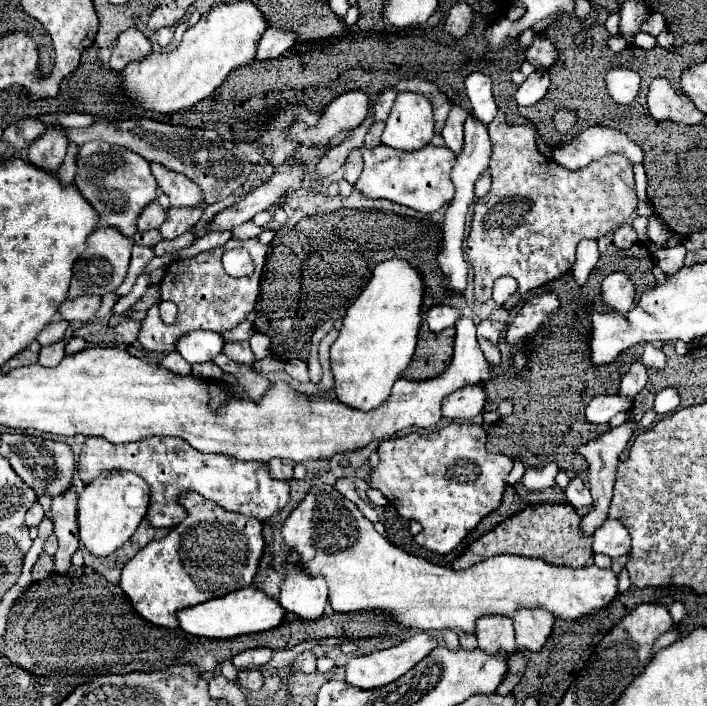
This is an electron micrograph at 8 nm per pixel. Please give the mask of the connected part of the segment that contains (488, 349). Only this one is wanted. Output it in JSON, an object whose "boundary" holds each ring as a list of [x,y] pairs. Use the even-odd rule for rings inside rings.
{"boundary":[[[478,340],[487,361],[491,364],[498,365],[501,362],[500,351],[497,347],[492,346],[487,340]]]}

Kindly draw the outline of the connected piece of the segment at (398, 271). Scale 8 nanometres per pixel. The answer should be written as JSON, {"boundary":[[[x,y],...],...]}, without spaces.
{"boundary":[[[394,258],[374,268],[368,286],[348,308],[340,334],[330,348],[334,394],[338,402],[368,412],[390,396],[392,384],[408,368],[416,348],[422,320],[422,294],[422,278],[408,262]]]}

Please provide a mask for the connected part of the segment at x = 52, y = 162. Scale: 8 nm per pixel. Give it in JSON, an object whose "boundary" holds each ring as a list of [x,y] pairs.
{"boundary":[[[50,124],[46,132],[36,138],[28,148],[28,160],[34,162],[38,168],[46,168],[50,172],[56,172],[64,160],[68,148],[68,136],[66,128],[62,124]]]}

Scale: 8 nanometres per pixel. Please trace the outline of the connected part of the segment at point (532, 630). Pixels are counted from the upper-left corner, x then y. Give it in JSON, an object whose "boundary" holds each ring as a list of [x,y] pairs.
{"boundary":[[[520,608],[520,612],[516,612],[512,620],[514,620],[518,648],[530,652],[538,652],[544,646],[554,626],[554,616],[550,612],[544,612],[542,608],[534,608],[534,610]]]}

